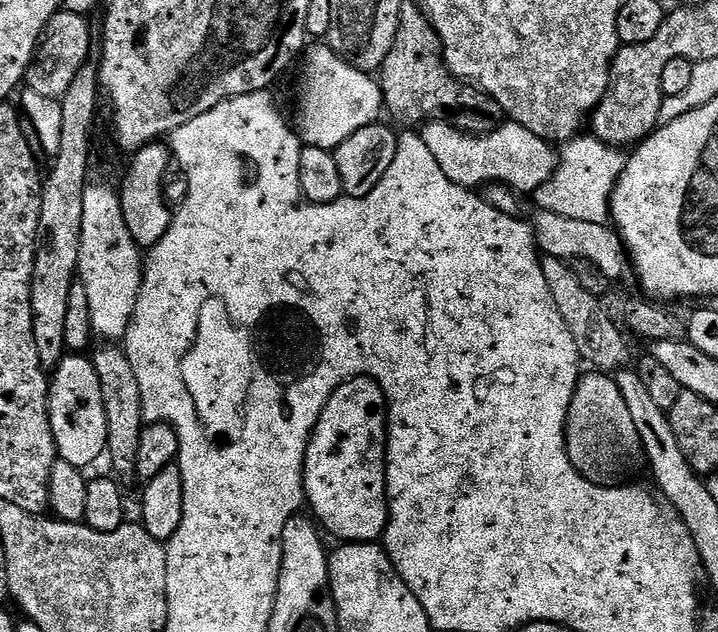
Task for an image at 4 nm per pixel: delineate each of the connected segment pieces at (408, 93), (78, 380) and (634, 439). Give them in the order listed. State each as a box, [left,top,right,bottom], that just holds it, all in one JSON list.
[[378,2,506,136],[48,355,108,470],[565,370,642,485]]

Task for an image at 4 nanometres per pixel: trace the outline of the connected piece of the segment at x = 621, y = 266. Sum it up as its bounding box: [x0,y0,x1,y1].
[534,212,630,282]

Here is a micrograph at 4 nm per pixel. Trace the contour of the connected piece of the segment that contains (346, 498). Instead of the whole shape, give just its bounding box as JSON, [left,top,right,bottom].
[304,376,389,544]

